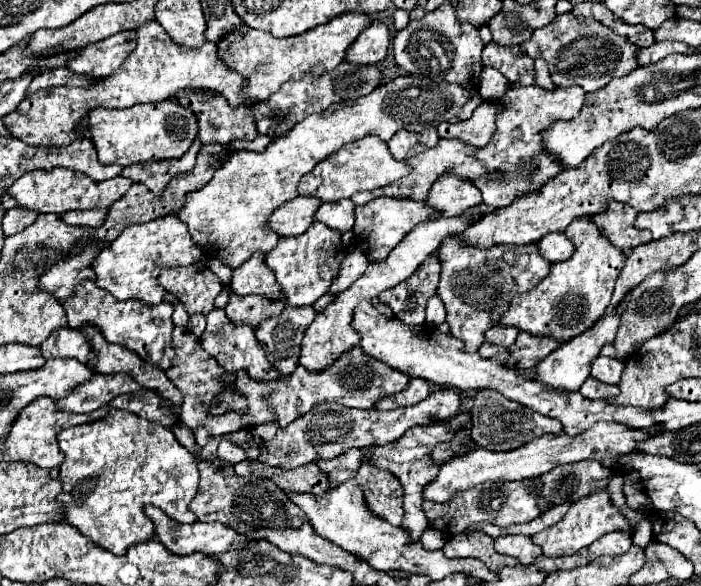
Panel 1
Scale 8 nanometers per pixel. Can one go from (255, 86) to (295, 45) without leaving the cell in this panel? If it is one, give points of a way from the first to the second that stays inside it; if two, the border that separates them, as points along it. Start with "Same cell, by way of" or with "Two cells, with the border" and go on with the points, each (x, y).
Same cell, by way of (264, 81)

